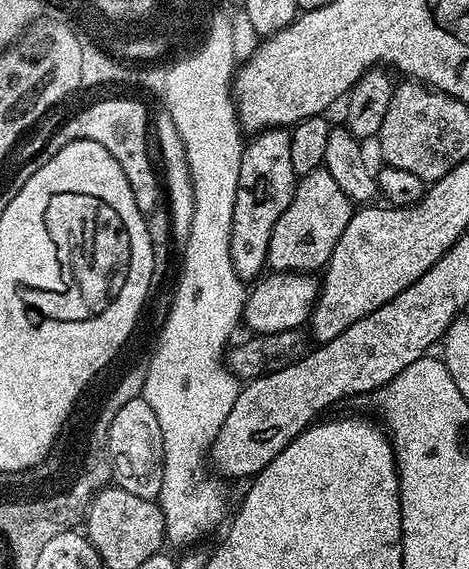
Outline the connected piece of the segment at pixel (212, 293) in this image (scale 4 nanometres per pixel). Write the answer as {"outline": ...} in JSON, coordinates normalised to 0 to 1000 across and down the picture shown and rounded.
{"outline":[[[465,39],[458,53],[446,62],[446,77],[437,84],[429,84],[429,93],[414,98],[407,109],[397,114],[377,114],[375,123],[356,130],[348,137],[352,149],[352,163],[360,167],[360,183],[356,195],[365,207],[371,209],[371,218],[380,225],[382,243],[390,246],[390,257],[397,258],[399,285],[405,288],[407,320],[414,323],[414,351],[416,369],[414,383],[407,388],[405,415],[390,431],[394,441],[394,459],[386,464],[386,487],[377,492],[377,515],[369,520],[369,536],[360,541],[360,557],[352,562],[352,571],[343,576],[343,592],[335,598],[335,613],[326,619],[326,627],[313,633],[313,661],[305,675],[299,701],[313,707],[313,714],[322,714],[322,721],[330,721],[330,736],[339,742],[339,756],[348,756],[348,798],[352,800],[352,817],[348,819],[348,854],[343,856],[343,870],[339,884],[348,903],[352,905],[352,946],[365,958],[380,956],[386,967],[401,965],[405,960],[426,958],[426,949],[435,946],[443,935],[454,935],[463,928],[463,905],[469,903],[471,893],[471,865],[463,858],[452,858],[437,845],[437,815],[441,822],[441,803],[448,787],[454,786],[458,770],[467,763],[467,749],[475,749],[475,740],[484,736],[484,728],[493,728],[493,721],[501,714],[501,699],[510,699],[518,680],[516,670],[507,668],[497,654],[480,640],[478,624],[490,610],[493,599],[499,596],[497,582],[503,580],[505,569],[516,568],[518,550],[522,545],[522,524],[527,518],[525,494],[512,492],[501,482],[501,467],[493,460],[493,383],[501,376],[501,334],[510,327],[510,285],[514,283],[514,262],[518,258],[518,227],[505,209],[505,193],[499,178],[493,174],[493,165],[486,155],[493,148],[493,128],[499,125],[501,111],[497,112],[497,84],[488,79],[488,62],[493,51],[478,39]]]}

